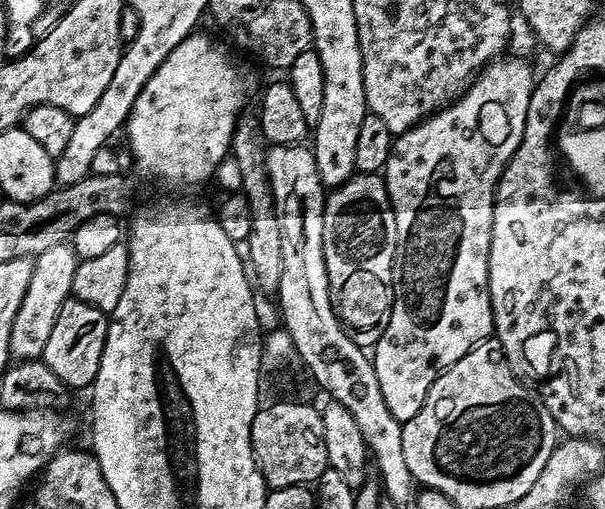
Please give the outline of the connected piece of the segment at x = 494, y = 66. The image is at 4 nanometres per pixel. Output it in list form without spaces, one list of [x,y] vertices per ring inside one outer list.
[[[503,56],[501,59],[491,61],[470,84],[466,94],[453,101],[444,109],[426,117],[419,125],[413,125],[408,131],[397,134],[394,138],[394,146],[386,160],[384,180],[388,199],[392,211],[396,215],[396,255],[394,256],[394,302],[392,303],[392,319],[388,319],[388,327],[384,335],[372,347],[372,360],[376,379],[380,383],[380,391],[384,395],[384,403],[388,403],[388,411],[397,421],[405,423],[420,411],[420,407],[426,398],[426,392],[432,387],[432,383],[452,363],[464,359],[464,355],[472,347],[476,347],[481,341],[489,341],[494,337],[494,320],[492,319],[492,307],[490,306],[490,292],[488,291],[488,251],[492,243],[492,215],[494,214],[494,202],[498,196],[498,181],[506,165],[512,159],[516,147],[520,147],[520,139],[524,135],[524,123],[528,115],[528,99],[532,95],[536,84],[536,72],[526,61],[518,57]]]

